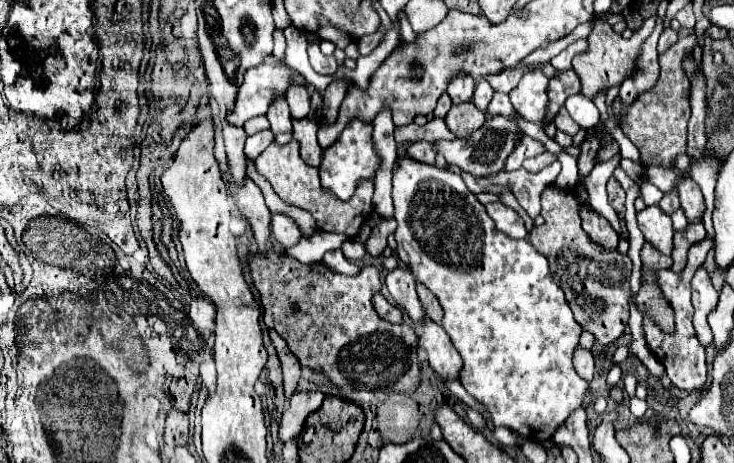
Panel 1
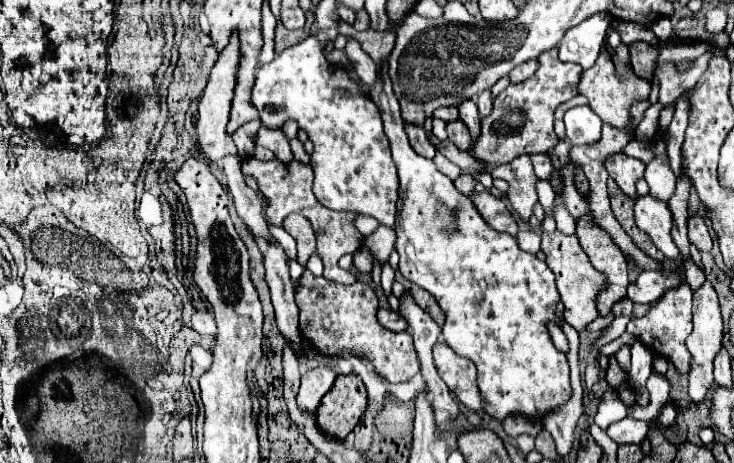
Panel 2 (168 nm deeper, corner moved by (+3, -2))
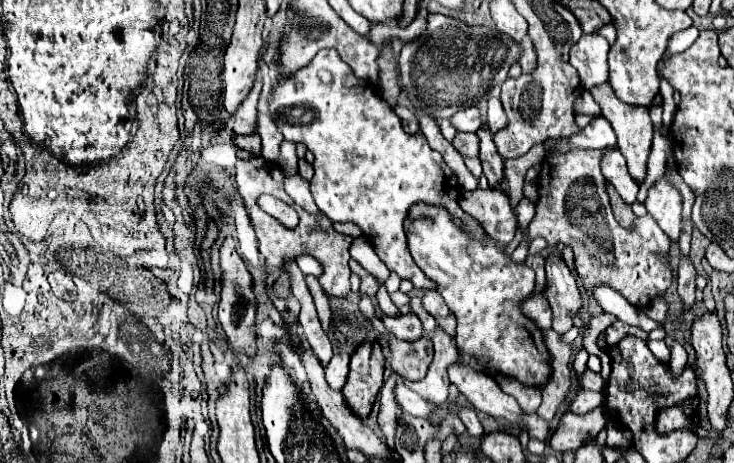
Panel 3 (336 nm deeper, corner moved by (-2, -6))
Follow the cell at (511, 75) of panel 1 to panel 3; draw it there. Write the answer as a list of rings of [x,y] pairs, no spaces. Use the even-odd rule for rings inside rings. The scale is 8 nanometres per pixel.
[[[525,44],[525,50],[523,50],[523,56],[521,56],[521,68],[523,68],[523,74],[531,74],[537,66],[537,54],[535,54],[535,48],[533,44]]]

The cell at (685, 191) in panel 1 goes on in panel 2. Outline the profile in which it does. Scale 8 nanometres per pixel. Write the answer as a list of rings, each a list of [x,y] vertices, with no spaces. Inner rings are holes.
[[[698,214],[688,216],[688,238],[698,250],[712,250],[712,238],[708,234],[708,226],[704,224],[704,218]]]

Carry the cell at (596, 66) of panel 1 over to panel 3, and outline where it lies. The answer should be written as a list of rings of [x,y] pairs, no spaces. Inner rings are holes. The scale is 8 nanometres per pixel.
[[[609,82],[591,88],[591,94],[593,94],[595,102],[601,106],[601,114],[611,122],[611,126],[613,126],[613,130],[617,134],[617,148],[621,150],[621,154],[627,160],[627,168],[629,168],[631,178],[635,178],[635,182],[641,186],[645,182],[645,178],[647,178],[647,158],[649,158],[649,152],[651,152],[651,140],[653,140],[653,124],[651,124],[647,108],[623,104],[615,96]]]

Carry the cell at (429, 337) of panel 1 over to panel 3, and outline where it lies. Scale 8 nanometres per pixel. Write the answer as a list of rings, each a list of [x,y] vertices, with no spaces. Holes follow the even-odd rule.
[[[453,364],[449,368],[449,380],[459,388],[463,396],[475,406],[475,410],[481,410],[493,418],[503,418],[509,424],[519,424],[523,418],[523,410],[517,404],[517,400],[509,394],[505,394],[493,376],[475,372],[471,366],[457,366]]]

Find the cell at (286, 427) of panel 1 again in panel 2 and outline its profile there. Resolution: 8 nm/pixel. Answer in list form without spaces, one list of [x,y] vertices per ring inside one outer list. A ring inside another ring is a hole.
[[[314,368],[302,376],[300,392],[296,396],[298,406],[304,412],[314,412],[322,400],[322,396],[332,388],[336,374],[330,368]]]

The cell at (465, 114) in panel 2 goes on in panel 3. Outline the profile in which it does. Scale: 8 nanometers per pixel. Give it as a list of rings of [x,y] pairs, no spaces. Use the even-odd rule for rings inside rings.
[[[479,128],[477,136],[481,138],[481,164],[483,164],[483,174],[487,176],[489,180],[489,186],[491,188],[497,188],[497,184],[503,180],[503,160],[499,158],[497,150],[495,150],[495,144],[493,144],[493,138],[491,138],[491,132],[485,130],[485,128]]]

